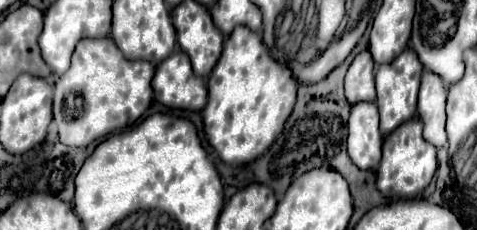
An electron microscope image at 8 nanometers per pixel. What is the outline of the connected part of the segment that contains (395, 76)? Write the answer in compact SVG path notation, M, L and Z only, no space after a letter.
M412 49L402 51L402 55L398 59L394 59L394 63L386 63L386 67L376 69L376 93L378 93L376 105L380 109L380 131L384 135L388 135L400 123L414 117L420 75L422 75L422 63L418 61L418 57L414 55Z

